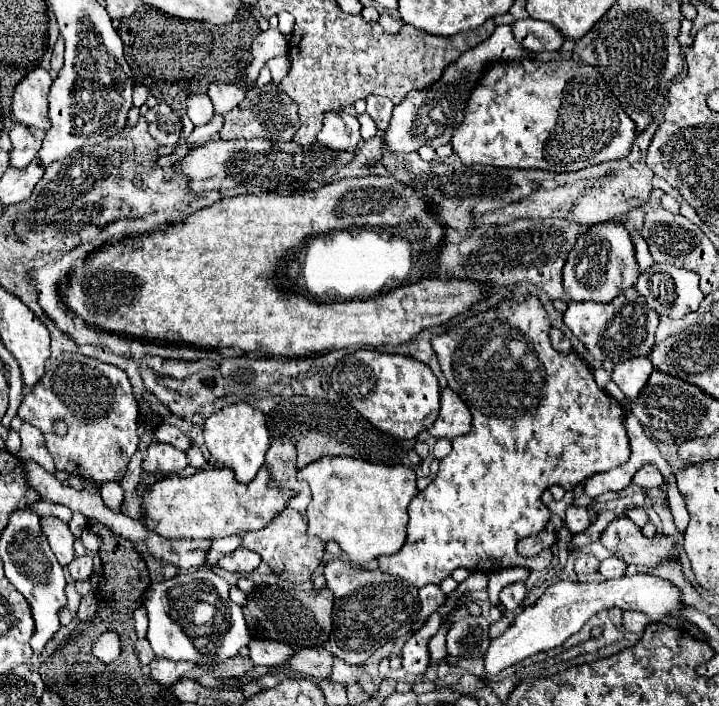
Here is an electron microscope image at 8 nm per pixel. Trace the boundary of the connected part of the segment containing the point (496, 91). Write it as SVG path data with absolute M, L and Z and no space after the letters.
M531 61L493 63L473 87L465 105L465 119L453 133L453 151L465 165L495 165L517 169L549 169L549 171L577 171L611 159L621 159L629 153L637 137L635 123L621 109L617 97L611 93L599 71L583 61Z

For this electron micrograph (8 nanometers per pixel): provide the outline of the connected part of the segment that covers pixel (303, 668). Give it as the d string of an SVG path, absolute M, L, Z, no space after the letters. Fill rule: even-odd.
M311 647L293 653L287 661L287 667L305 677L327 679L331 673L331 663L333 663L333 655L325 647Z

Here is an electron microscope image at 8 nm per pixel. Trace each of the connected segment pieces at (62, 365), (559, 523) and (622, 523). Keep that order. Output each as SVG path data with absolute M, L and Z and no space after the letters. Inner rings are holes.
M63 353L63 355L59 355L57 359L49 359L47 365L45 365L45 375L43 375L41 381L33 387L33 391L23 397L23 401L21 401L17 413L19 413L19 417L21 417L23 421L27 421L27 423L31 423L31 425L35 425L35 427L41 429L41 433L45 435L45 441L47 441L47 449L49 449L49 453L51 453L51 457L53 457L53 461L55 461L55 467L57 467L59 471L67 471L67 473L77 475L77 477L87 477L87 479L93 479L93 481L97 481L97 483L103 483L103 481L119 481L121 475L123 475L125 469L127 469L129 459L131 459L131 457L135 455L135 451L137 451L137 441L139 441L139 437L137 437L137 401L135 401L135 397L133 397L133 393L131 393L131 383L129 383L129 379L127 379L127 373L125 373L123 369L115 367L115 365L101 363L101 361L91 359L91 357L85 357L85 355L81 355L81 353ZM55 419L63 419L63 421L67 423L69 429L67 429L67 435L65 435L65 437L57 437L57 435L53 433L53 421L55 421Z
M551 515L547 527L543 529L543 533L535 535L535 537L527 537L527 539L521 539L517 543L517 553L523 555L523 557L535 557L537 553L541 553L543 549L551 547L557 539L557 531L563 527L563 519L559 515Z
M627 517L613 519L601 533L601 543L627 565L657 565L667 557L677 557L673 537L647 539Z

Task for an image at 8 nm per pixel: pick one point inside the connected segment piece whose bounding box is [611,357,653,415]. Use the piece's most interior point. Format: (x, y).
(631, 376)

